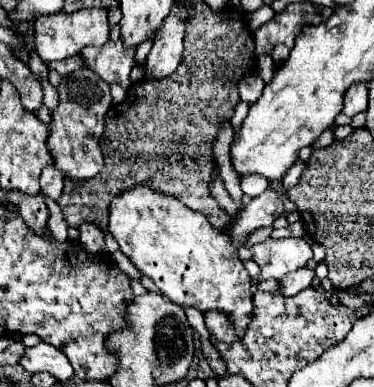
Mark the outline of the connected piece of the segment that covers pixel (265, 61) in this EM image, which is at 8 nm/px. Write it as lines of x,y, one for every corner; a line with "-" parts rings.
260,55
256,58
258,74
265,83
268,83
274,75
275,62
269,55

